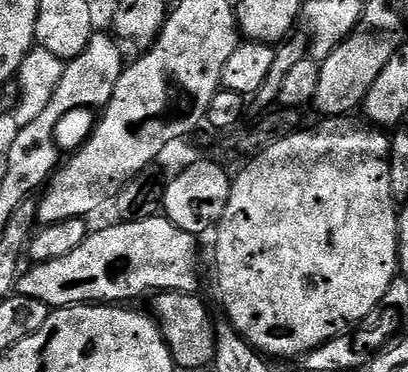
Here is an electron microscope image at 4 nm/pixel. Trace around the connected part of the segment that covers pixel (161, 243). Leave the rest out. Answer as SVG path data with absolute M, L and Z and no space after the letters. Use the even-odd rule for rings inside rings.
M155 216L148 220L127 222L118 220L115 226L106 226L103 230L87 233L84 244L60 260L48 260L31 265L30 271L18 279L17 293L44 300L51 308L81 306L83 304L126 304L129 298L147 296L164 290L179 290L193 294L198 286L198 242L195 235L176 228L165 216Z

